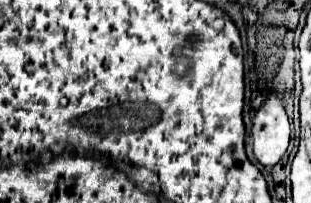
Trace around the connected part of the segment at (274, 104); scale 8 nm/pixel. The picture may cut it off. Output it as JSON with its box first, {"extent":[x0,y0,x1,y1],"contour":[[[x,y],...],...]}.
{"extent":[253,96,289,166],"contour":[[[269,96],[255,114],[253,122],[253,154],[263,166],[281,162],[289,146],[289,120],[279,96]]]}

